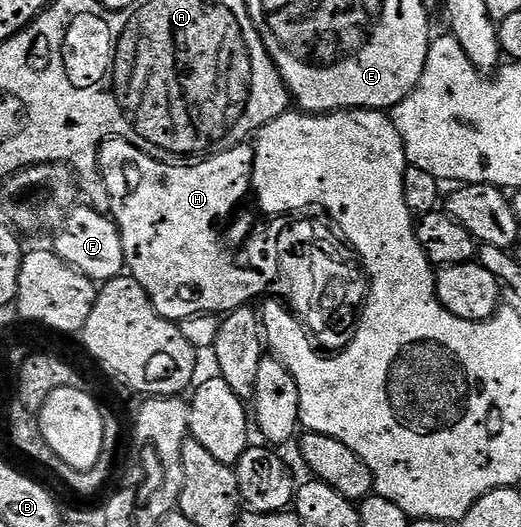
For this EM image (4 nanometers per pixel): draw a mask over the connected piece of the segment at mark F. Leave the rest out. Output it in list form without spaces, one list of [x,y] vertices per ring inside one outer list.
[[[93,205],[81,206],[74,206],[60,226],[56,228],[58,229],[57,236],[51,243],[51,250],[63,262],[75,268],[80,275],[86,275],[88,279],[93,280],[94,284],[100,285],[109,279],[117,278],[126,270],[123,241],[117,224],[106,212],[104,215],[103,212],[96,211]]]

